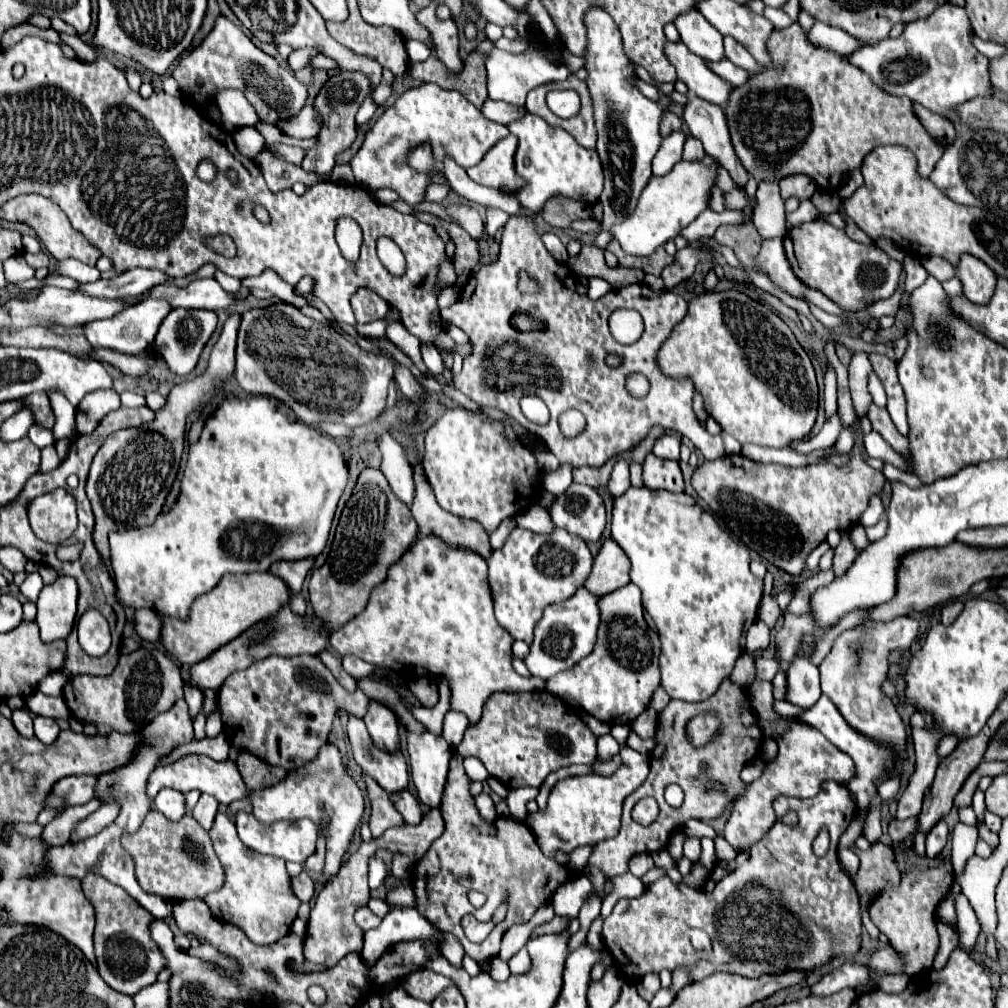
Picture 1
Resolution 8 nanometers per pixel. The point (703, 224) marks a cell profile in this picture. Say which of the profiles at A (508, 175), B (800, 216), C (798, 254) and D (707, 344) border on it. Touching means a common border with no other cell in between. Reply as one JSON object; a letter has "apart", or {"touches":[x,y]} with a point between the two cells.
{"A":"apart","B":"apart","C":"apart","D":"apart"}

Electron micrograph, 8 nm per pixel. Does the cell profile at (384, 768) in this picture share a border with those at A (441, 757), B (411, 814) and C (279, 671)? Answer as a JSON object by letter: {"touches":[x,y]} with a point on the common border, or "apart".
{"A":{"touches":[407,769]},"B":{"touches":[397,791]},"C":{"touches":[355,717]}}

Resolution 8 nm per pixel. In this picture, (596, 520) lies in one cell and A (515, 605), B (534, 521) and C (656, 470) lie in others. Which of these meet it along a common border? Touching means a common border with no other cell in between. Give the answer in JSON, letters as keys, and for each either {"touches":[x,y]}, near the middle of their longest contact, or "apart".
{"A":{"touches":[571,533]},"B":{"touches":[550,517]},"C":"apart"}

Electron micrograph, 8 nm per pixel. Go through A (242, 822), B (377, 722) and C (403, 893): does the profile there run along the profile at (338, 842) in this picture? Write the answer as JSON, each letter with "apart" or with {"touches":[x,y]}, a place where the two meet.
{"A":{"touches":[286,819]},"B":"apart","C":"apart"}

